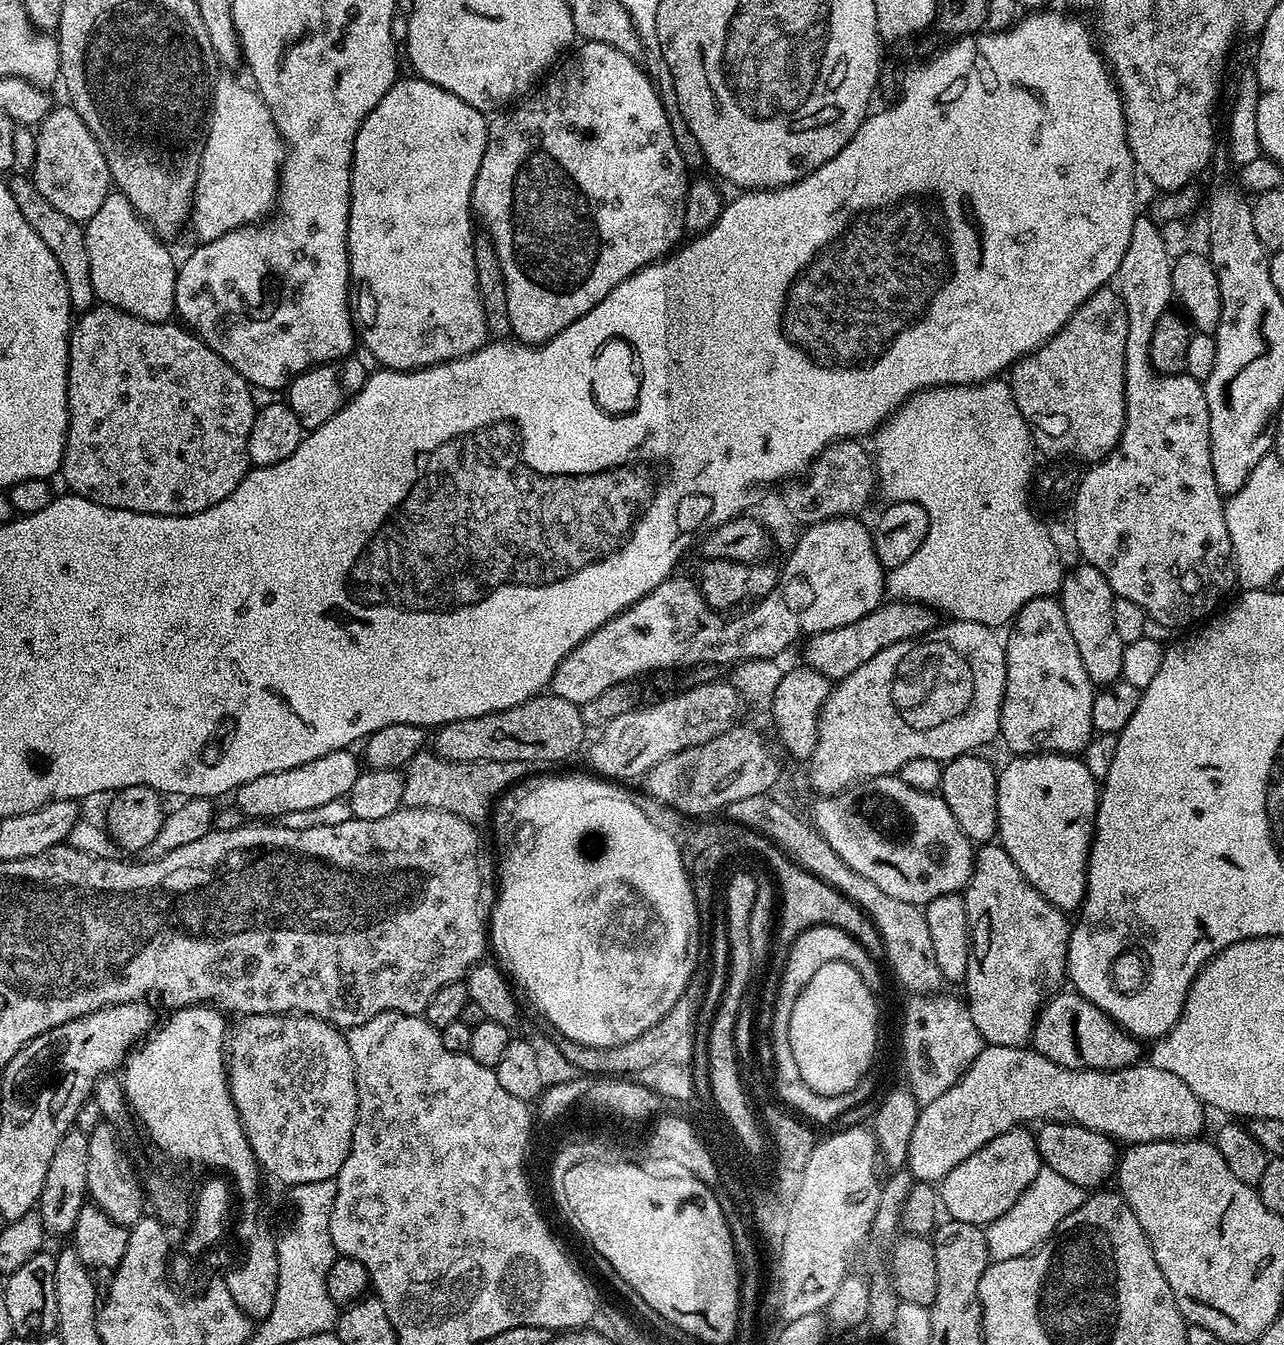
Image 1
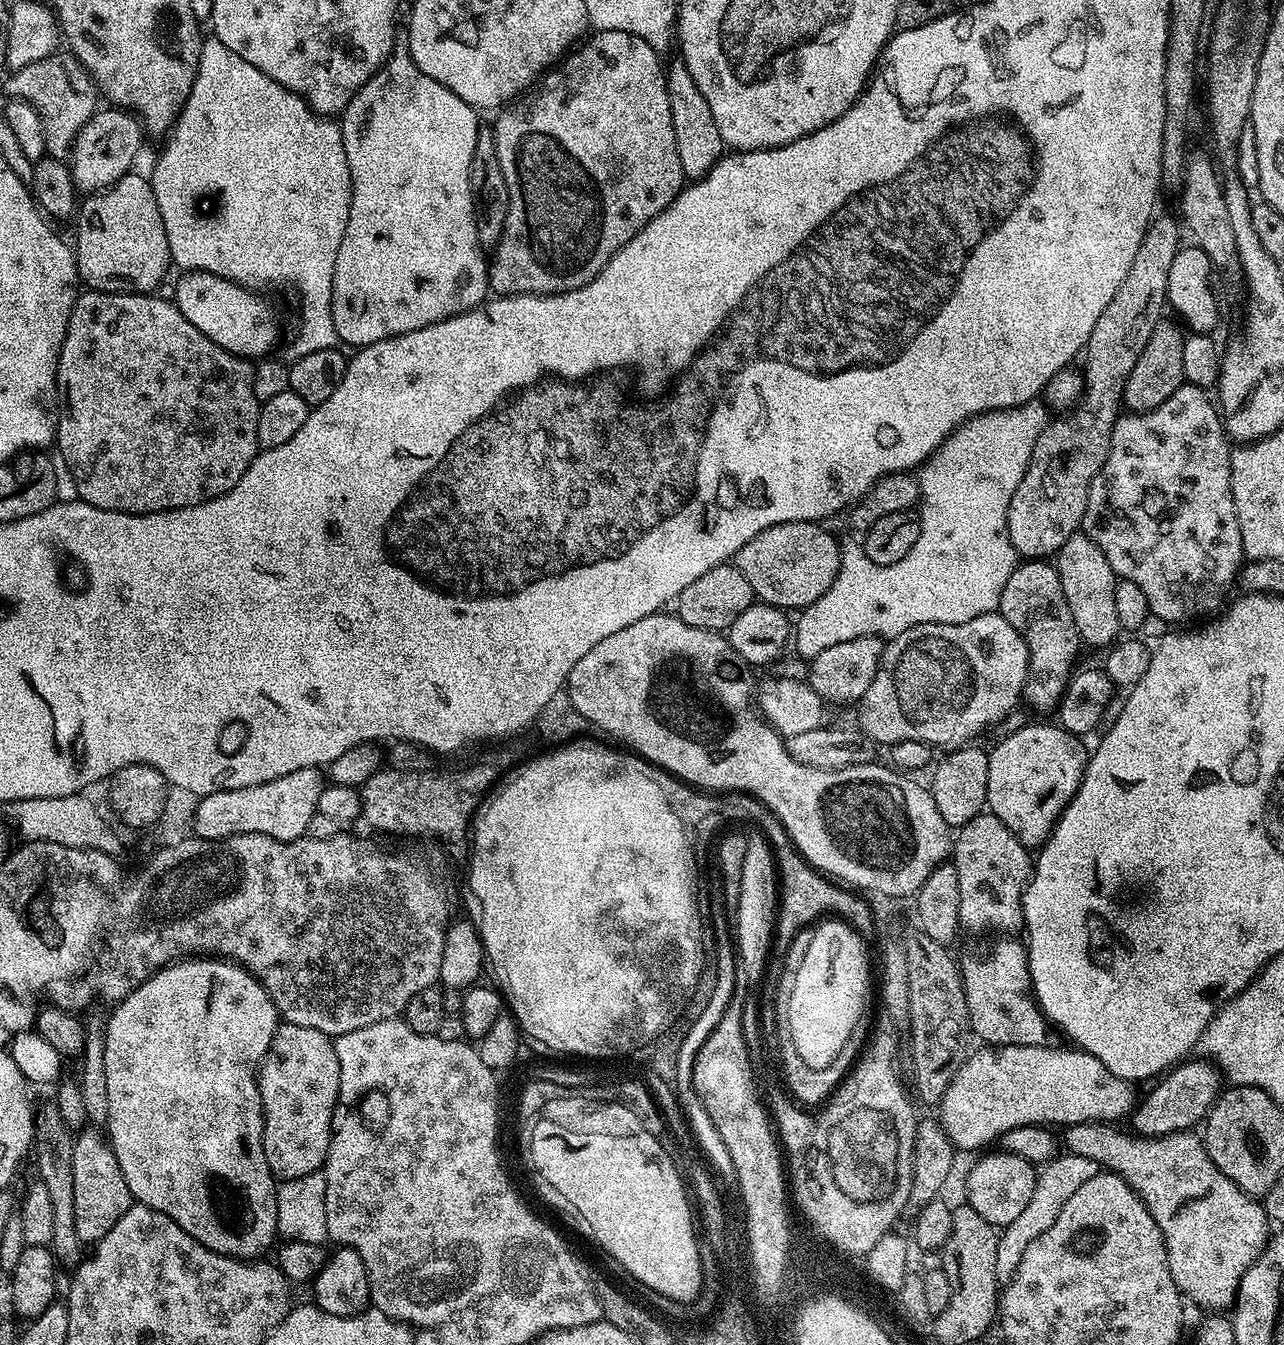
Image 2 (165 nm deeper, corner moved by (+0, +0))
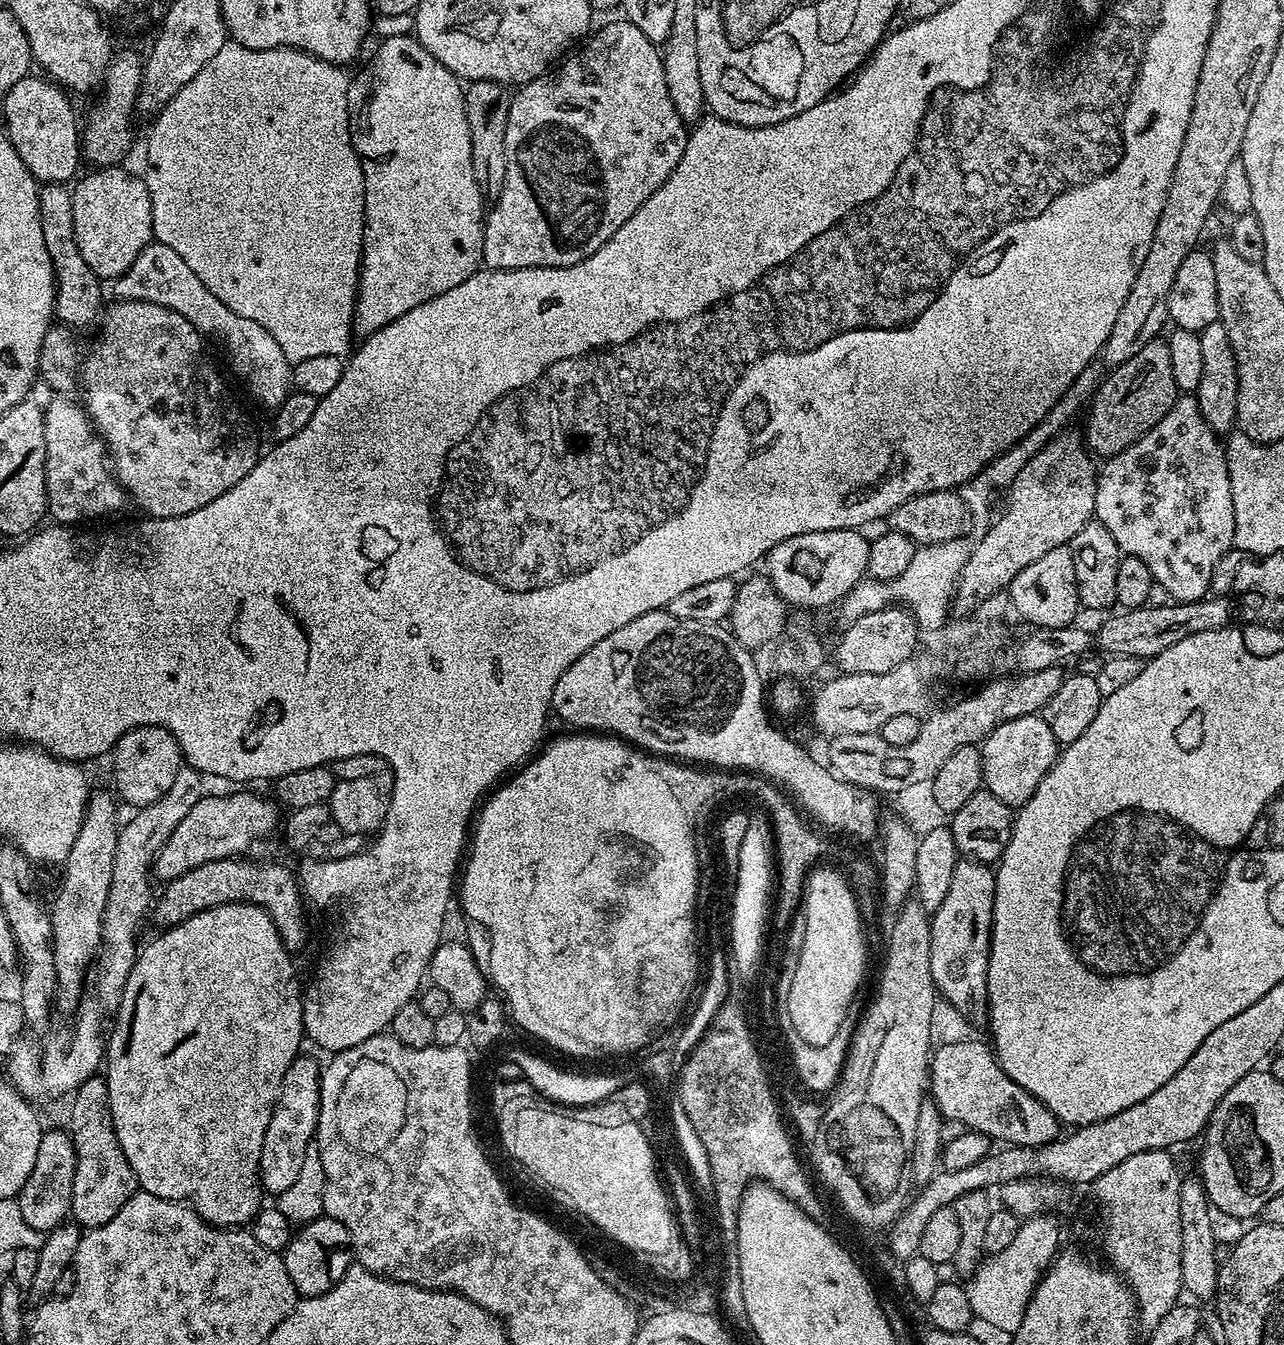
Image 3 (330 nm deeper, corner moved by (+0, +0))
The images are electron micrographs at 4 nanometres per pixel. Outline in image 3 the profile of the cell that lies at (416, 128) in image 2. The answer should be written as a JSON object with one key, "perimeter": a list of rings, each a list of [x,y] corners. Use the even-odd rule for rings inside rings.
{"perimeter":[[[415,35],[386,36],[379,41],[376,53],[368,60],[368,65],[357,76],[351,77],[348,86],[348,121],[352,145],[360,155],[360,165],[364,175],[364,249],[360,259],[360,281],[356,287],[356,309],[352,315],[352,331],[357,337],[367,338],[374,335],[382,326],[394,322],[394,318],[402,318],[402,314],[414,310],[414,306],[422,306],[422,302],[430,302],[430,298],[438,298],[438,294],[446,294],[446,290],[454,290],[466,278],[481,271],[484,262],[484,221],[486,219],[486,200],[480,195],[478,182],[474,182],[474,162],[470,162],[470,130],[466,126],[466,110],[464,109],[464,88],[426,46],[422,46]]]}

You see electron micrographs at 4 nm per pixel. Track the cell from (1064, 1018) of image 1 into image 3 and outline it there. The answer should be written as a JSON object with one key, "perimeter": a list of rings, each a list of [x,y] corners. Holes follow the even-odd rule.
{"perimeter":[[[961,858],[954,866],[954,879],[950,881],[950,891],[947,892],[946,898],[942,902],[942,906],[938,906],[938,910],[931,913],[932,929],[930,930],[930,974],[932,981],[936,983],[936,991],[941,997],[944,996],[952,1003],[952,1008],[960,1016],[965,1016],[972,1024],[984,1024],[988,1018],[988,955],[990,954],[990,946],[992,945],[992,915],[994,914],[994,894],[996,893],[996,873],[983,860],[974,860],[971,858]]]}

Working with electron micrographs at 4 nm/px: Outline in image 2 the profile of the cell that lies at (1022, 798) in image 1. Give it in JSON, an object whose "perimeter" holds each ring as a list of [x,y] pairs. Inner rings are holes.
{"perimeter":[[[1025,723],[1023,728],[1016,728],[1007,733],[996,744],[996,749],[988,752],[990,762],[990,782],[988,783],[987,807],[991,815],[997,816],[1002,823],[1024,843],[1029,850],[1039,849],[1040,845],[1052,835],[1052,827],[1060,821],[1064,807],[1072,801],[1080,788],[1084,771],[1088,765],[1089,749],[1084,749],[1085,741],[1060,727],[1059,723]]]}

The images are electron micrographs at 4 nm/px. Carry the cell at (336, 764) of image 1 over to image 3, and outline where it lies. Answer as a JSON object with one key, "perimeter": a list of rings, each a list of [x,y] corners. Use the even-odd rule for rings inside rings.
{"perimeter":[[[232,792],[229,796],[206,794],[193,806],[190,814],[178,822],[174,834],[166,838],[166,846],[162,846],[156,856],[155,879],[167,882],[211,860],[243,857],[251,853],[248,851],[252,844],[266,839],[275,828],[277,831],[281,820],[282,812],[277,801],[272,798],[267,800],[256,792]]]}

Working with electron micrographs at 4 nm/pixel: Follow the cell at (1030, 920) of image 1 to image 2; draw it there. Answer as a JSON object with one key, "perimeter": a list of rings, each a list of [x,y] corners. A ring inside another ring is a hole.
{"perimeter":[[[981,814],[954,836],[954,863],[958,870],[958,890],[960,891],[960,922],[967,928],[997,928],[997,933],[1012,934],[1024,922],[1022,897],[1024,886],[1032,874],[1033,857],[1014,833],[1005,826],[997,816]]]}

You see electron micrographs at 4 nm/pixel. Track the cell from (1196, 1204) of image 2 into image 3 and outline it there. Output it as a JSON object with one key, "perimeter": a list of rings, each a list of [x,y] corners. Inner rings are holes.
{"perimeter":[[[952,1040],[941,1048],[939,1045],[931,1053],[930,1099],[938,1106],[940,1115],[945,1120],[964,1123],[968,1130],[982,1133],[989,1141],[1001,1140],[999,1143],[1004,1146],[1041,1148],[1043,1144],[1051,1144],[1062,1132],[1062,1125],[1056,1115],[1038,1098],[1018,1086],[1018,1082],[1011,1080],[996,1060],[995,1051],[985,1041],[984,1044],[980,1040]]]}

